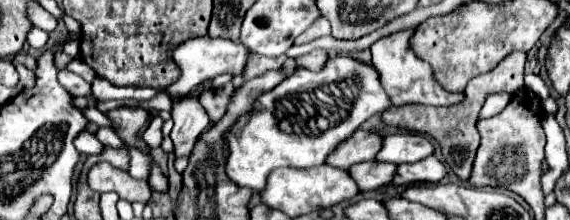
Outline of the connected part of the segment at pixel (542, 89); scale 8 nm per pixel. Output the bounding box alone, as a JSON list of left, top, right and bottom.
[526,75,550,100]

